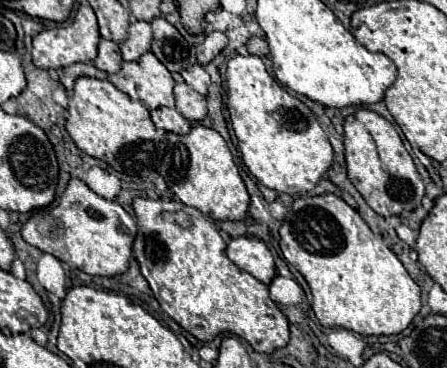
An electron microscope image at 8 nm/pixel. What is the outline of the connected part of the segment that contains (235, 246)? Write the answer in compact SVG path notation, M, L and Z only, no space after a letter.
M244 235L244 237L230 239L226 247L226 255L230 261L234 261L244 271L252 273L256 279L260 279L266 285L276 275L272 253L264 245L264 241L258 237Z

